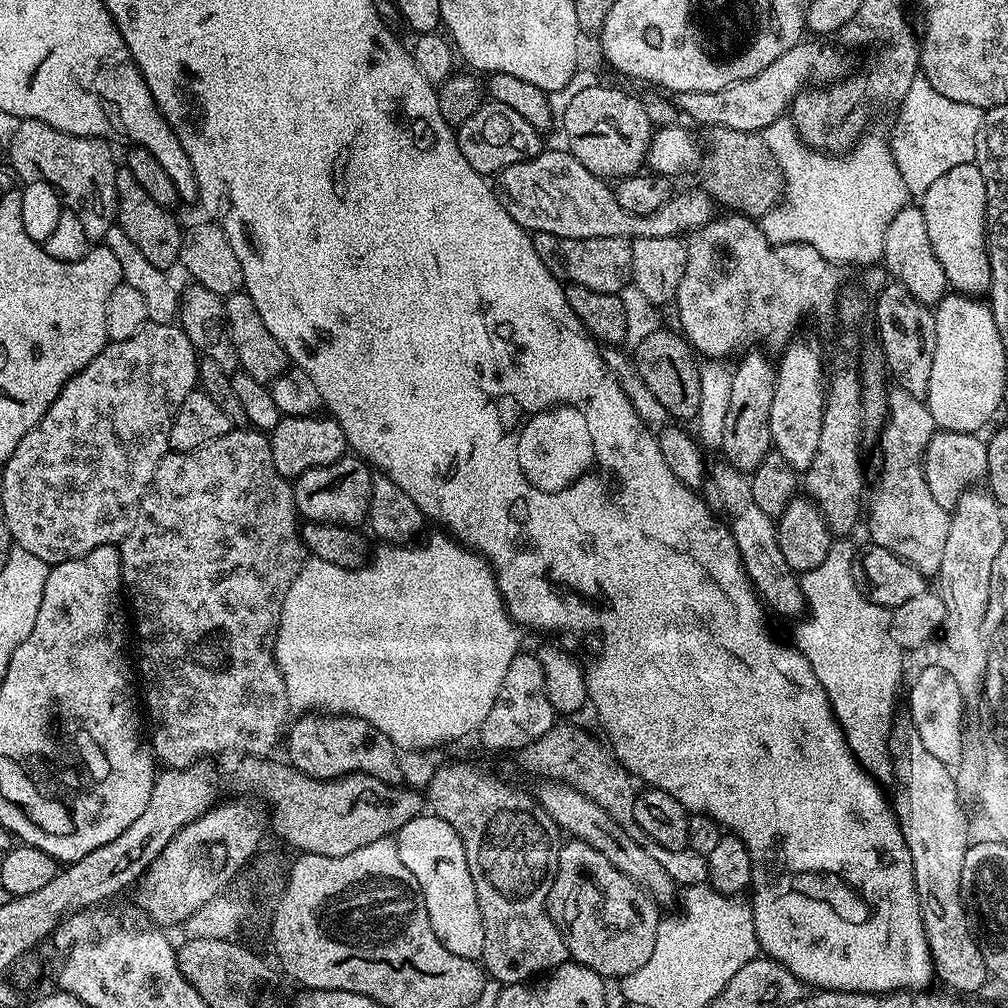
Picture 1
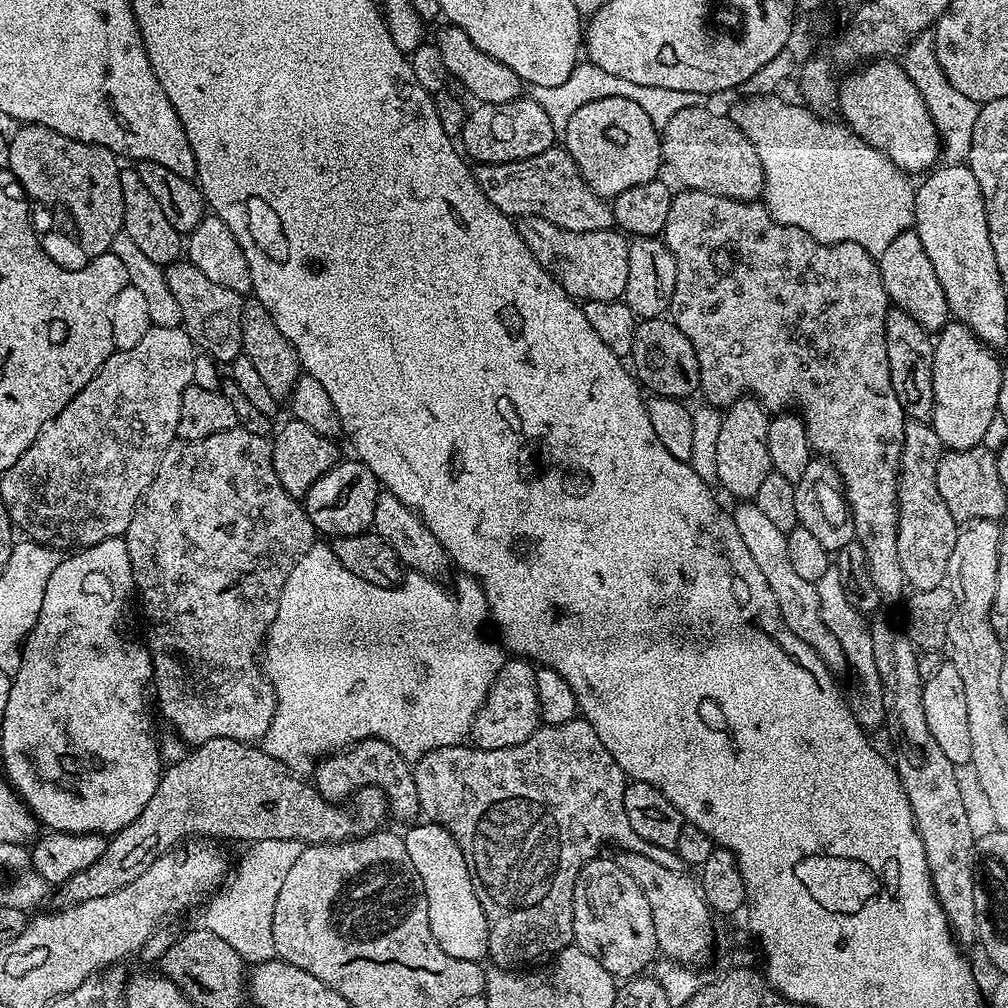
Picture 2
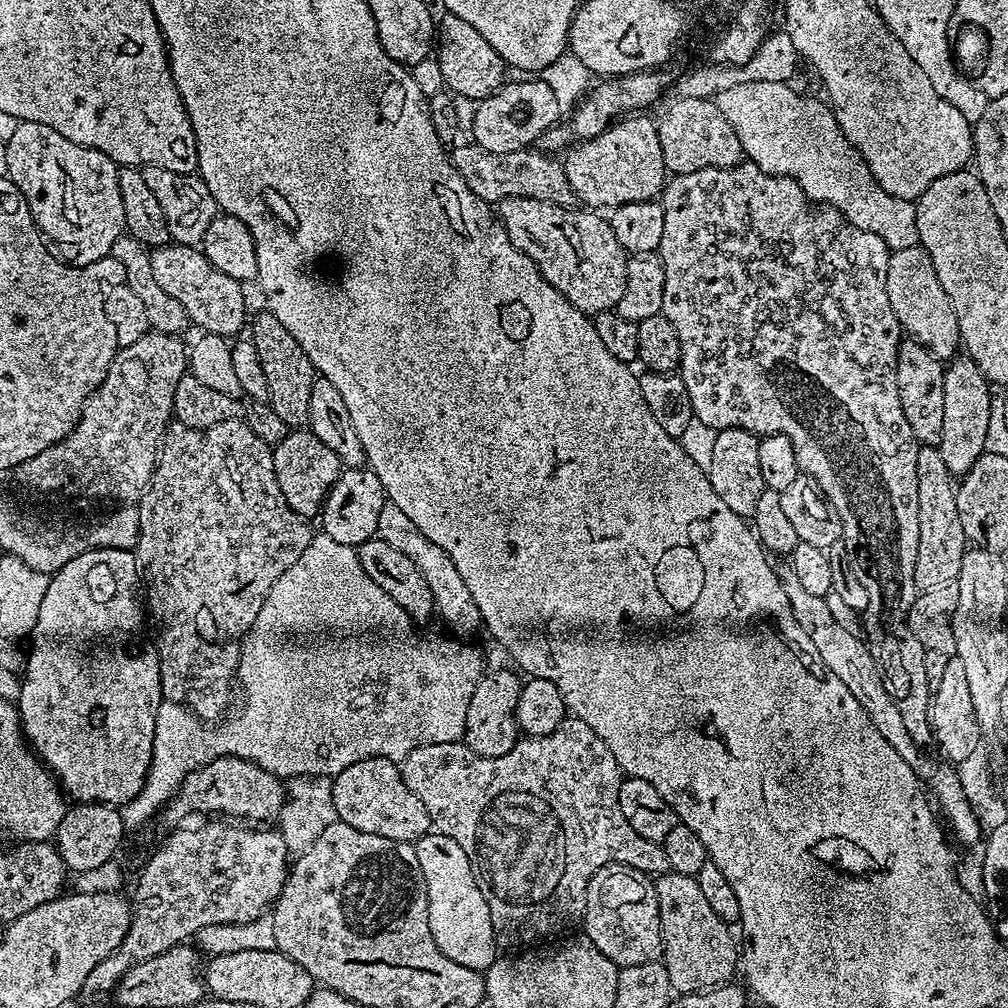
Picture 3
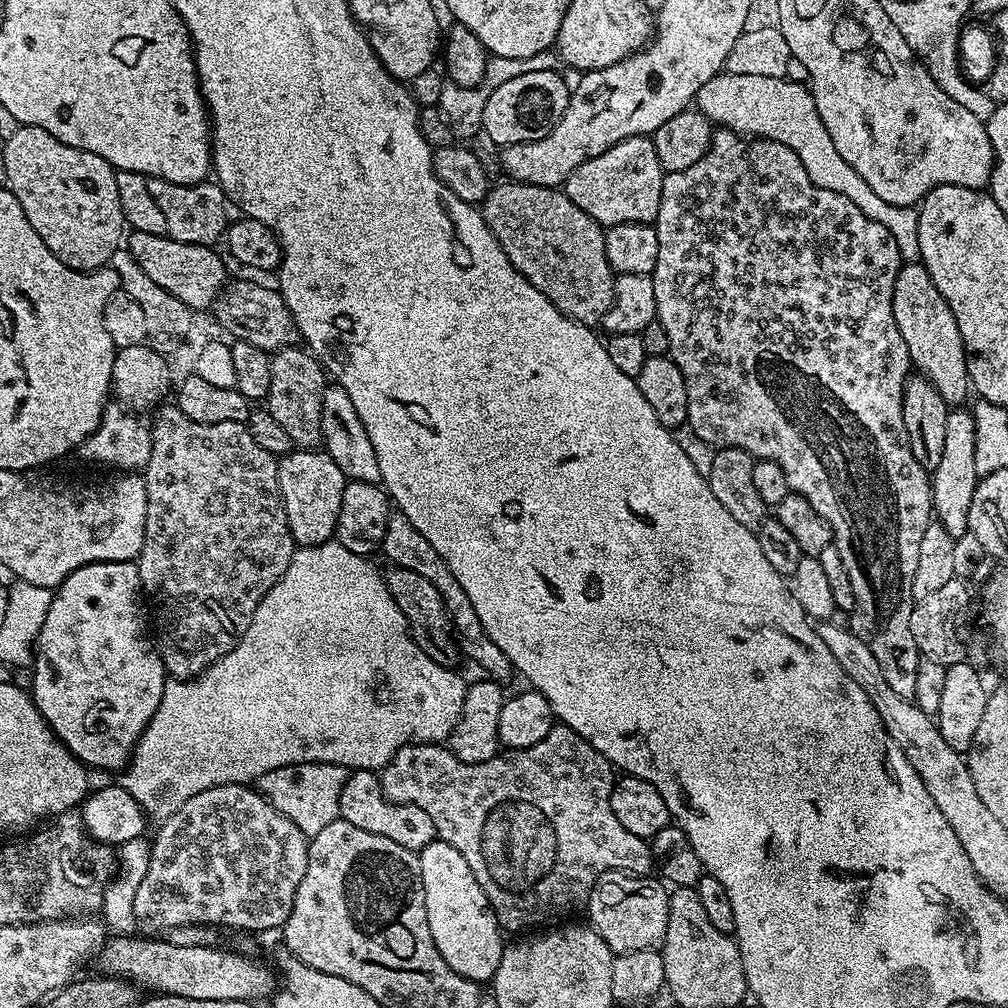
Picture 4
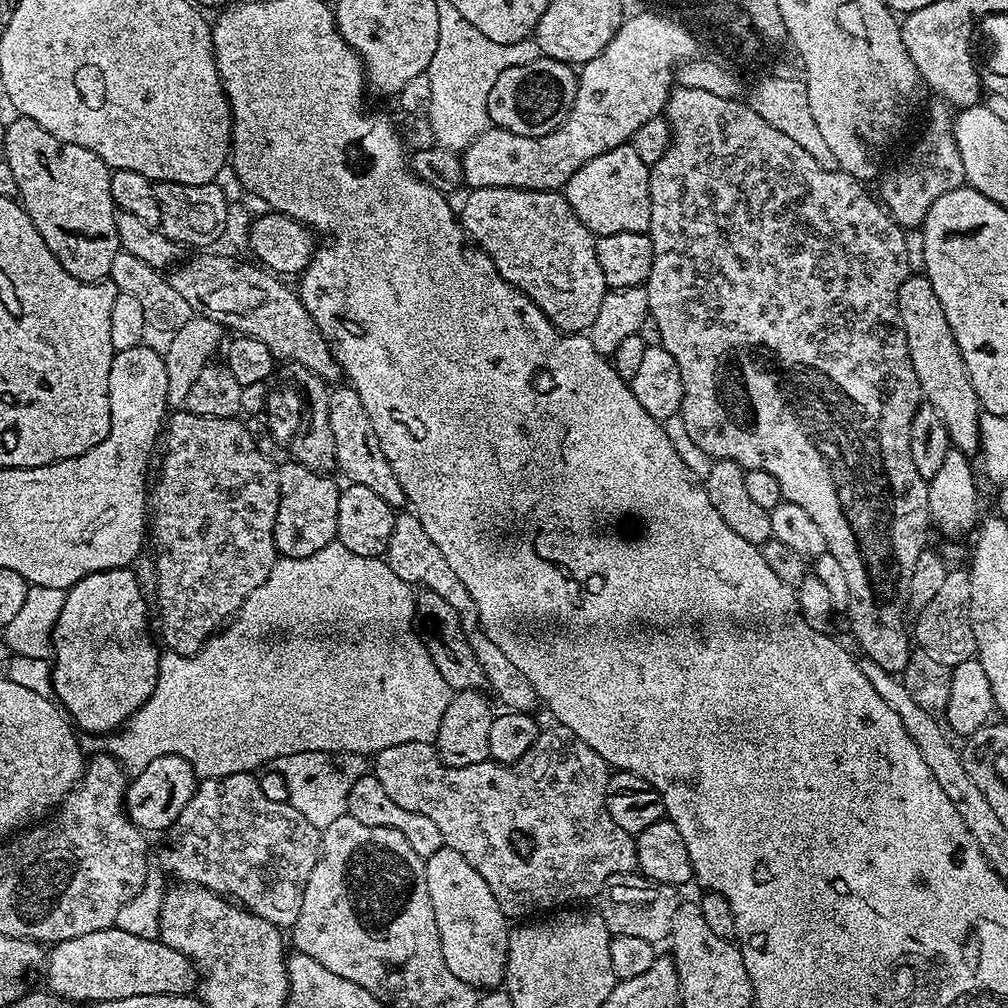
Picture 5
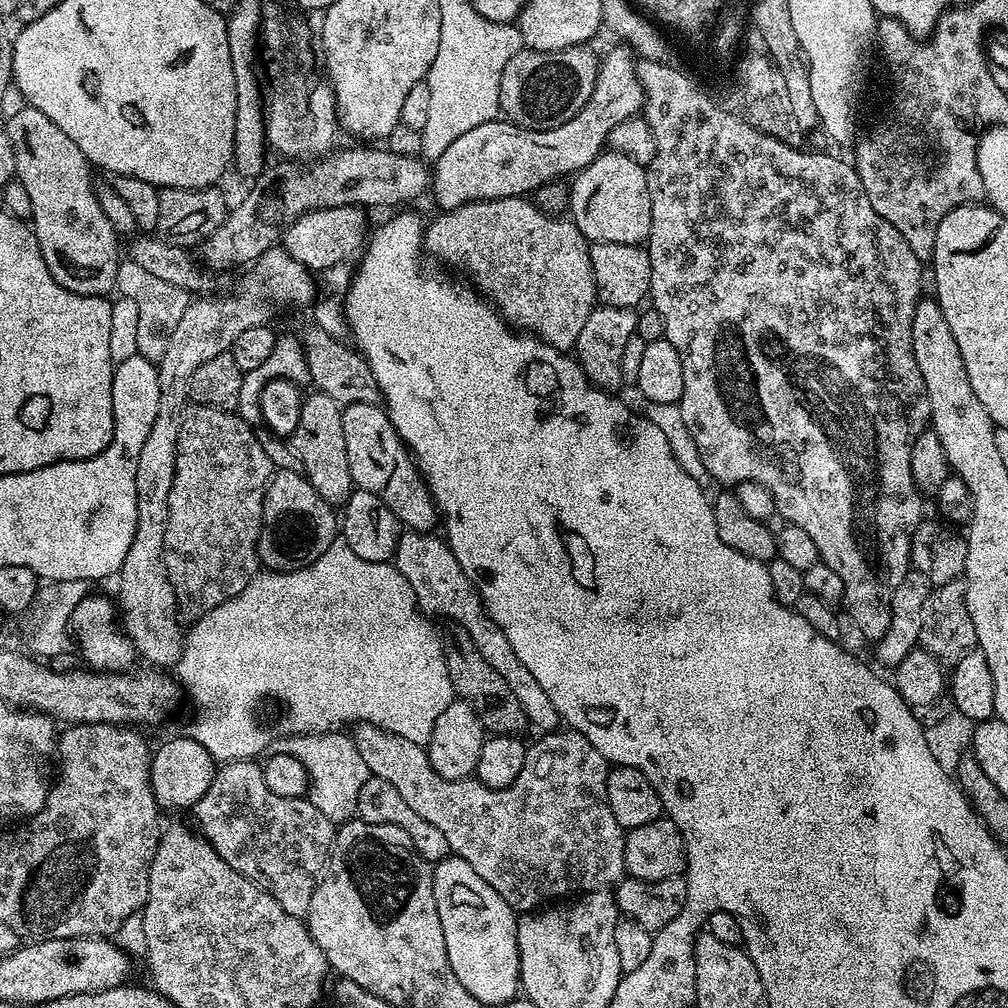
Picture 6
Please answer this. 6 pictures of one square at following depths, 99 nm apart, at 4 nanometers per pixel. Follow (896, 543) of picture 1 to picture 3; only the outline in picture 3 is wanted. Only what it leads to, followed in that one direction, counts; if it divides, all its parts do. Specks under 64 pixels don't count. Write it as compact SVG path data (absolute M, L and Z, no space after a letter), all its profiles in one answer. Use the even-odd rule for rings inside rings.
M921 446L918 450L918 558L914 558L917 593L951 585L962 570L965 551L966 541L962 521L958 519L954 477L946 470L939 447Z

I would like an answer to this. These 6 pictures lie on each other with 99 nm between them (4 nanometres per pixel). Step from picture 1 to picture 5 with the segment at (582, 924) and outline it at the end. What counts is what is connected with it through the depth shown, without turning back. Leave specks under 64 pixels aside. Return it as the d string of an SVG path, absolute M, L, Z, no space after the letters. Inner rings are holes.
M621 872L600 889L598 911L613 936L646 938L646 942L659 945L660 940L667 941L672 935L674 916L682 903L682 896L676 892L679 891L675 884L659 884L636 872Z

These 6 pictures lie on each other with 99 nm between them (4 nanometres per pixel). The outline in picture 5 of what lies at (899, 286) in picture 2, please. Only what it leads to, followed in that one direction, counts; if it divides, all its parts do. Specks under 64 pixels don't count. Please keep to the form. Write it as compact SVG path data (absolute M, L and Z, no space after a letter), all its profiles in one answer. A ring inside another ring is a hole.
M909 274L902 282L902 290L898 290L896 305L900 324L906 334L914 374L918 374L920 391L927 407L938 410L938 418L942 418L946 426L952 448L972 454L982 444L982 409L978 394L974 394L974 386L970 386L958 342L954 342L954 330L950 330L950 322L946 322L946 314L942 314L942 302L938 302L938 294L934 294L934 286L930 286L928 277Z

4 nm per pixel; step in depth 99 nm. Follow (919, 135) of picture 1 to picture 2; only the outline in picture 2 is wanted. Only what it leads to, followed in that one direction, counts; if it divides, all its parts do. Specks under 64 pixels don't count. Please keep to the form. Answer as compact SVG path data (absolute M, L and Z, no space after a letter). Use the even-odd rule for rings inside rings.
M921 34L908 45L902 56L902 67L906 70L910 82L918 86L918 94L922 94L922 102L926 102L926 110L940 132L943 159L949 164L965 163L970 154L974 138L974 122L978 122L980 105L966 98L966 94L954 90L954 86L948 81L938 62L936 42L931 35Z

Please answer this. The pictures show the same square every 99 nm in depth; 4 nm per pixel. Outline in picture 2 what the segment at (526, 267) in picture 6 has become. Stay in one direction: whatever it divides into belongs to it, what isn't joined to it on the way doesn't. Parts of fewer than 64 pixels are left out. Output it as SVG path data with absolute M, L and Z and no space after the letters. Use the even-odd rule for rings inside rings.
M537 216L519 217L515 225L530 254L534 254L534 258L565 288L569 296L580 302L619 300L623 297L626 274L630 274L629 241L625 233L619 230L575 232L554 226L554 222L546 222L546 218Z

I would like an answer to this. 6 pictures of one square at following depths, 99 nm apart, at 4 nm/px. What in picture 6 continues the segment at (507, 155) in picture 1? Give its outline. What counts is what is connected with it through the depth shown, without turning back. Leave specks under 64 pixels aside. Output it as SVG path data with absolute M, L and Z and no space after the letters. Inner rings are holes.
M579 44L566 50L523 50L514 54L502 71L500 112L512 123L530 130L550 130L570 122L590 102L590 94L594 94L600 60L590 49Z

